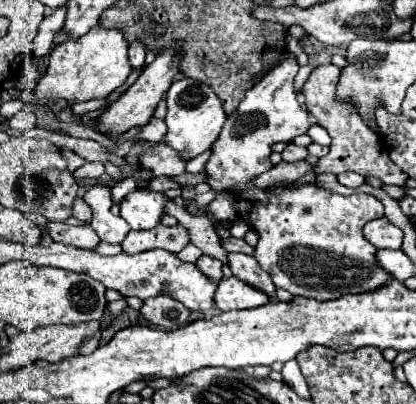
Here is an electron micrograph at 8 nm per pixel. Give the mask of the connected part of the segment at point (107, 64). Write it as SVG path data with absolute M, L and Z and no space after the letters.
M100 23L90 29L84 37L68 37L56 45L50 53L50 63L44 77L34 87L36 95L44 101L66 99L66 101L88 101L96 97L108 97L114 89L124 85L132 67L128 59L128 41L120 29L104 29Z

